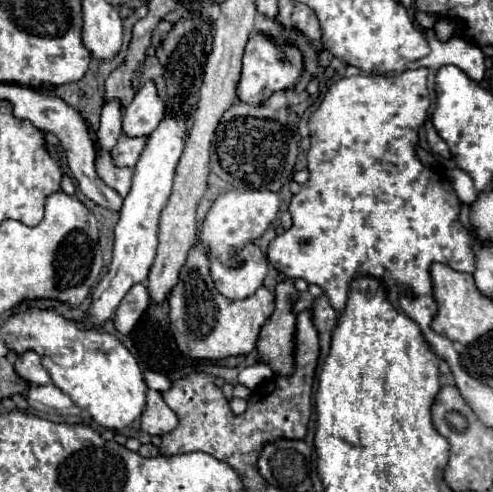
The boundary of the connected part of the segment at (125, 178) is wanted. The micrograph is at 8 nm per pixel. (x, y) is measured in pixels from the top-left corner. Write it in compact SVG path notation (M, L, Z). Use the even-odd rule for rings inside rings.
M84 121L86 127L88 127L88 133L90 133L90 139L94 141L96 145L96 169L98 169L98 175L102 177L102 181L106 181L106 185L110 185L112 189L118 189L118 193L126 195L130 191L130 181L132 181L132 169L128 167L118 167L112 163L112 157L108 151L100 149L98 145L98 139L96 139L96 131L92 131L90 127L90 121Z

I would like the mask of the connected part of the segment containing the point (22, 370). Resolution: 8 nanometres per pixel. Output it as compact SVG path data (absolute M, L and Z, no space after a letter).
M28 351L28 353L20 355L20 357L16 357L14 369L20 375L20 379L24 379L30 387L38 387L38 385L48 385L50 383L50 375L42 367L40 355L34 353L34 351Z

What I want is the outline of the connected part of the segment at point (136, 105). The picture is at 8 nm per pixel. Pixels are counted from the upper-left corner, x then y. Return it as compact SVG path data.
M148 79L134 95L130 105L126 107L124 117L124 133L130 133L130 137L150 135L158 123L164 117L164 101L156 89L156 83Z

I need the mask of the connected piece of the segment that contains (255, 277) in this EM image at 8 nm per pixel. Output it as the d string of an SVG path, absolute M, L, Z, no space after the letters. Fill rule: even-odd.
M254 243L246 245L240 255L244 259L244 265L238 269L226 269L222 263L210 257L210 273L216 289L228 299L246 299L254 295L256 289L262 287L268 271L268 259Z

